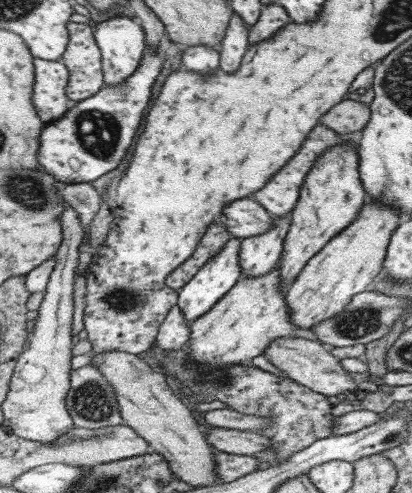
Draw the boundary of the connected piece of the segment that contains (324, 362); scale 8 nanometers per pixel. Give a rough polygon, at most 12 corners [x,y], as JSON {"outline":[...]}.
{"outline":[[274,339],[262,353],[296,384],[325,397],[356,382],[319,342]]}

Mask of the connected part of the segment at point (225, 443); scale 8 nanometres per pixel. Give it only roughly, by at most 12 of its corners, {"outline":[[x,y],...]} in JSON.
{"outline":[[200,426],[219,452],[252,456],[269,448],[265,434]]}

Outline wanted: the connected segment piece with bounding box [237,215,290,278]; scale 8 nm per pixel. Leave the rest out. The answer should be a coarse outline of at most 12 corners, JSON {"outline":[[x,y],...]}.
{"outline":[[289,215],[275,216],[265,234],[240,239],[242,276],[273,270],[282,253]]}

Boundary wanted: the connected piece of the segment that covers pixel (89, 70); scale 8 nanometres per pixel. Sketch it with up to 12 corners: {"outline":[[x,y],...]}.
{"outline":[[85,23],[66,24],[65,94],[79,102],[104,86],[99,47]]}

